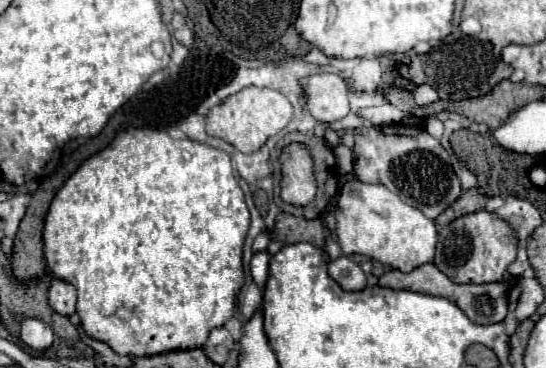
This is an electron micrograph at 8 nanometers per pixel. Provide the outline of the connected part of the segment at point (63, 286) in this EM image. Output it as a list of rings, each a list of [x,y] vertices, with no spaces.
[[[54,279],[48,299],[50,299],[50,307],[56,313],[66,315],[66,317],[76,313],[76,289],[70,283]]]

